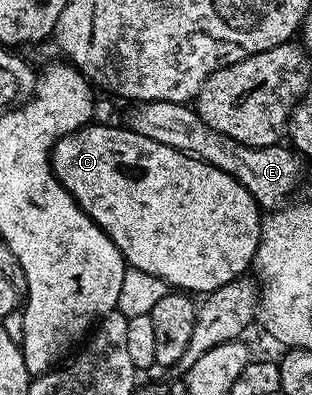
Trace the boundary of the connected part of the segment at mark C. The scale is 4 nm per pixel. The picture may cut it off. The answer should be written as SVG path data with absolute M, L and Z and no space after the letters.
M93 122L87 128L79 128L76 132L66 134L52 148L52 171L60 179L62 187L75 198L76 205L112 239L114 246L118 246L128 268L137 268L146 274L154 274L173 289L183 290L188 294L213 292L226 286L226 282L239 280L249 271L252 259L256 257L256 247L260 241L262 209L250 194L250 190L246 190L246 186L242 186L242 182L238 182L230 174L218 170L218 166L210 166L196 156L187 156L184 152L174 150L170 146L162 146L162 142L154 142L154 138L146 138L127 126L111 128L108 124Z

